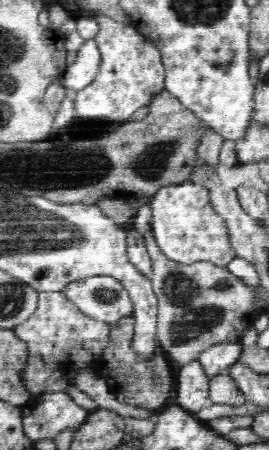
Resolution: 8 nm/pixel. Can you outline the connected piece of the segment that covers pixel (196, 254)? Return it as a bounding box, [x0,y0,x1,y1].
[151,181,237,267]

